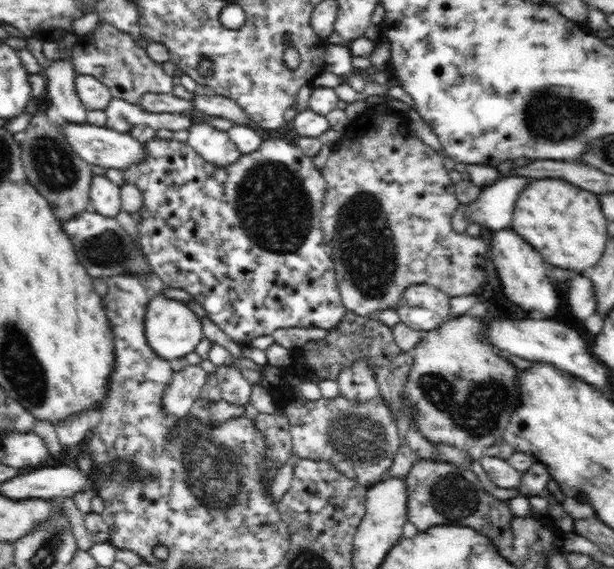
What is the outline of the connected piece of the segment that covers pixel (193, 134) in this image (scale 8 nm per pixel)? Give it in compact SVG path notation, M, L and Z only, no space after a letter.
M211 123L191 125L188 145L214 167L232 167L242 153L227 132L215 129Z

